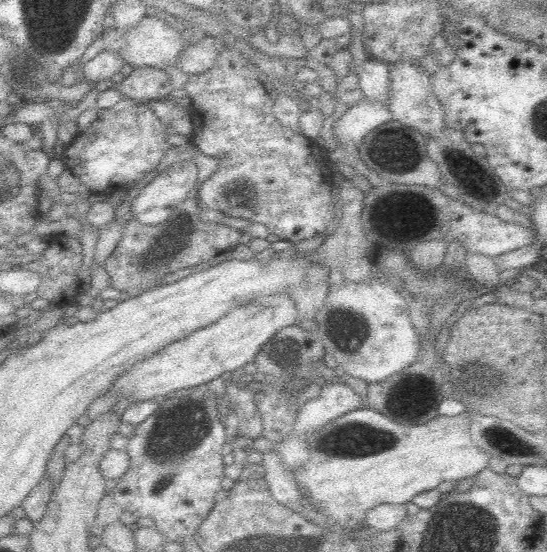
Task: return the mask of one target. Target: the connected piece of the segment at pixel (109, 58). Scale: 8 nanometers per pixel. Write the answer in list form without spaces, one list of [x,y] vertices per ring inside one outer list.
[[[97,52],[85,65],[81,67],[84,80],[95,86],[97,82],[113,80],[120,77],[120,71],[124,66],[123,58],[117,52]]]

